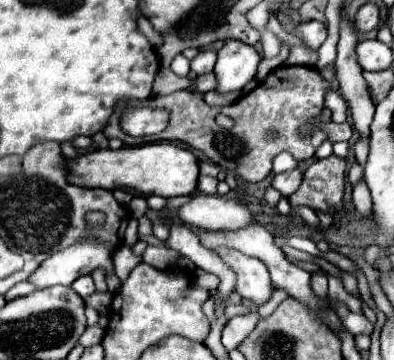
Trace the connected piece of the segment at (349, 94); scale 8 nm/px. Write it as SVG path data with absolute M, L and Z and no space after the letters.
M343 17L341 21L341 39L337 45L337 61L335 61L335 73L339 81L339 89L343 99L347 101L353 117L353 127L357 129L359 137L369 135L369 125L375 113L375 105L369 97L367 83L361 75L361 67L355 61L355 45L357 45L357 33L353 25Z

